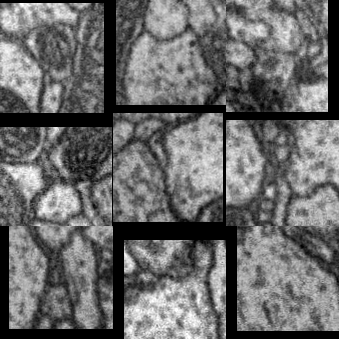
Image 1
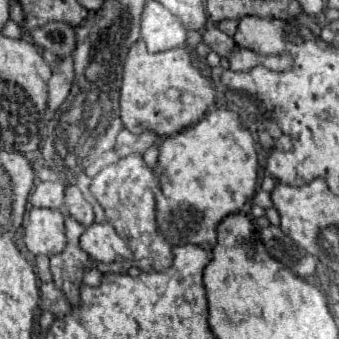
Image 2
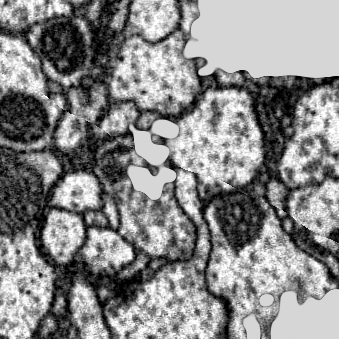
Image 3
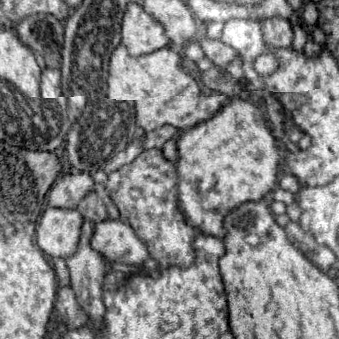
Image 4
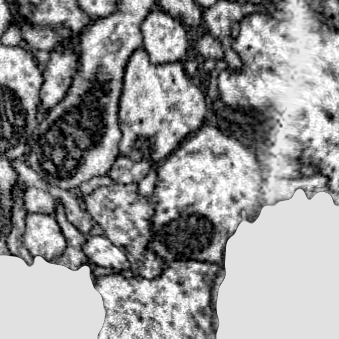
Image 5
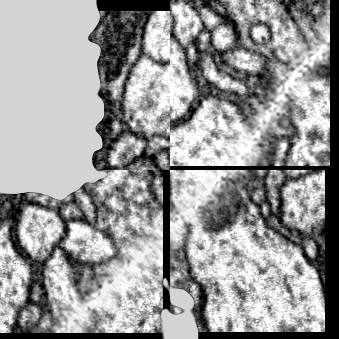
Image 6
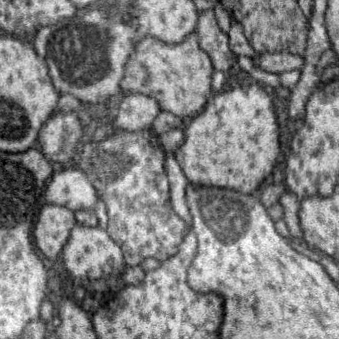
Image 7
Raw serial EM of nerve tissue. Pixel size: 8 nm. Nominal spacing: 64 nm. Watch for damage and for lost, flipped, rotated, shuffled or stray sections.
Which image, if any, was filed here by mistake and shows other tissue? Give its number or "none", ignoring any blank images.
none

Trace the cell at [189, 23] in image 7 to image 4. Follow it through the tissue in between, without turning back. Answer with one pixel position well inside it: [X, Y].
[142, 33]

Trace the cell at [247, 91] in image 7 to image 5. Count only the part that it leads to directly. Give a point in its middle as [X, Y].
[209, 188]

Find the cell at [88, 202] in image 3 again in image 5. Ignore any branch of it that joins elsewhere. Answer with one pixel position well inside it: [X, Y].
[36, 200]

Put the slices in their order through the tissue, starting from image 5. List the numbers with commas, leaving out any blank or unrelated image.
5, 2, 4, 1, 6, 3, 7

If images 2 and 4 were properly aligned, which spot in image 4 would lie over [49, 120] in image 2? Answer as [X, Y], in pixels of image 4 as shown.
[70, 120]

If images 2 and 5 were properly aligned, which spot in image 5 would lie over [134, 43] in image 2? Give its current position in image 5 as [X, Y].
[138, 52]

